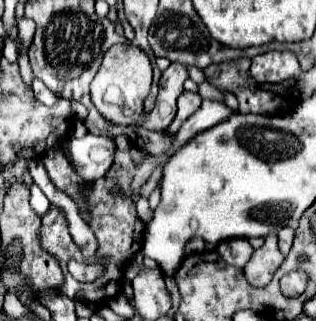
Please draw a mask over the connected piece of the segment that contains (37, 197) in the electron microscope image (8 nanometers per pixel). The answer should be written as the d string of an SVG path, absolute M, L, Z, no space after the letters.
M34 182L30 186L30 205L39 215L43 215L43 213L49 209L50 205L45 194Z

